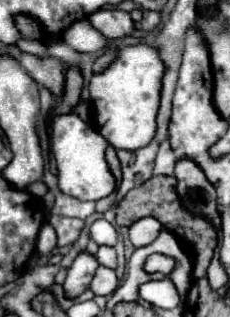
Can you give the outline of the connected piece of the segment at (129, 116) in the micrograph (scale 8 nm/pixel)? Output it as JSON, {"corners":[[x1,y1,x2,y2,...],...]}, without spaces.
{"corners":[[146,43,122,47,104,71,92,75,88,89,96,127,110,145,136,151,154,139,158,97,162,91,162,61,158,61,158,49]]}

